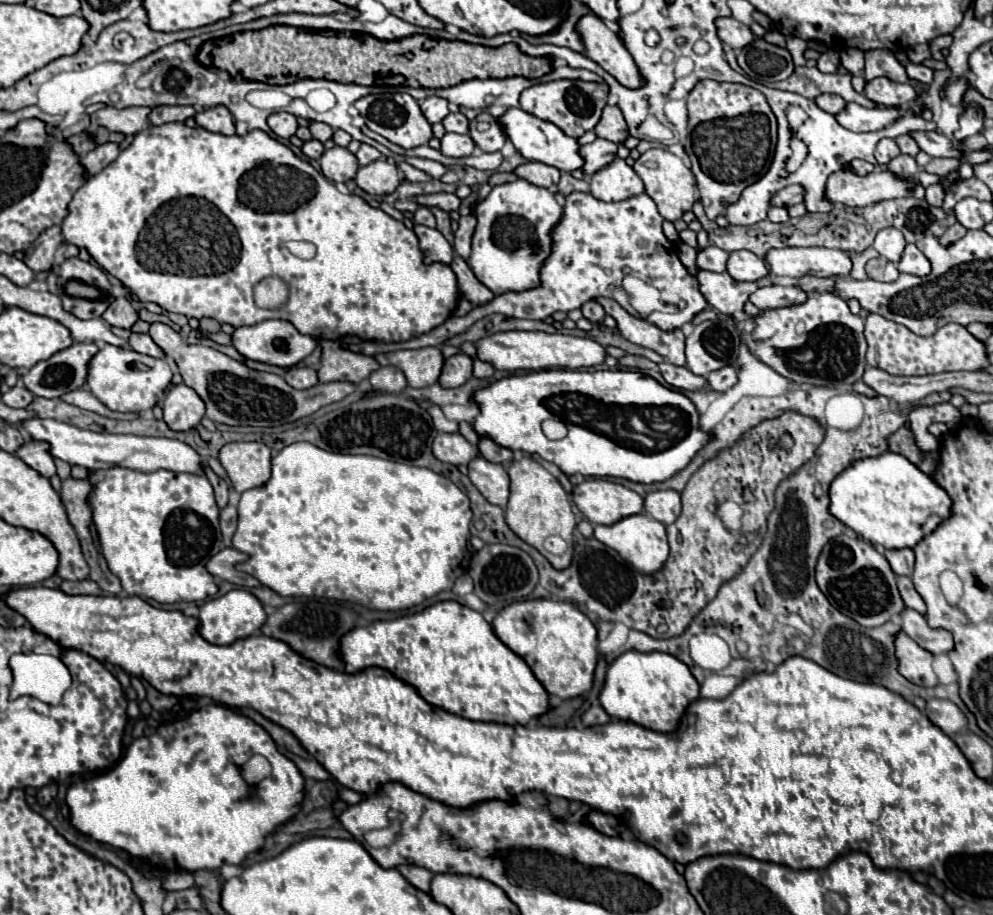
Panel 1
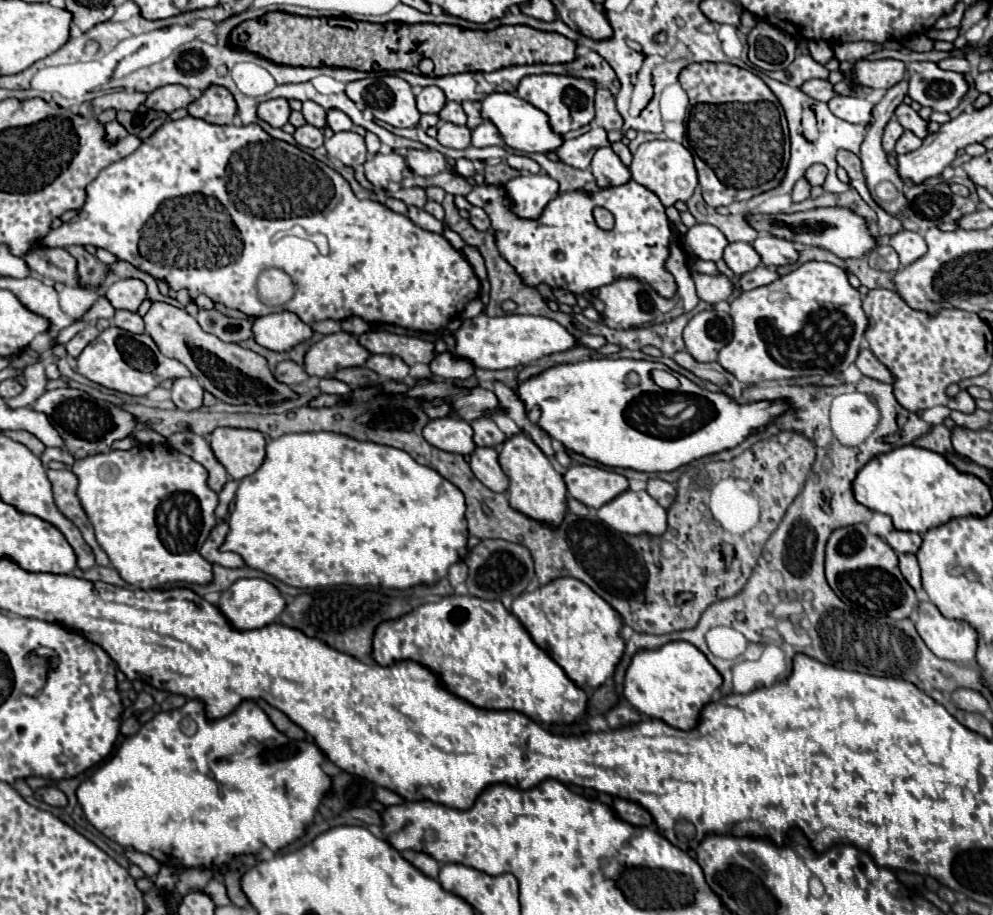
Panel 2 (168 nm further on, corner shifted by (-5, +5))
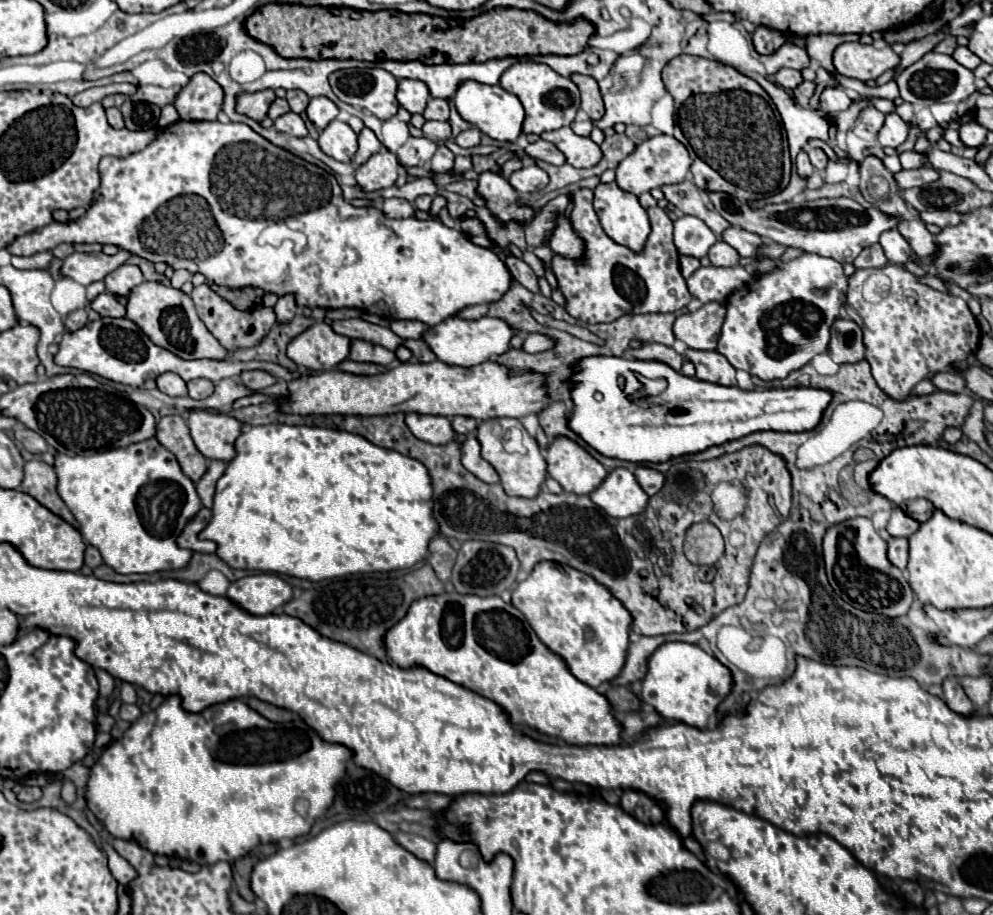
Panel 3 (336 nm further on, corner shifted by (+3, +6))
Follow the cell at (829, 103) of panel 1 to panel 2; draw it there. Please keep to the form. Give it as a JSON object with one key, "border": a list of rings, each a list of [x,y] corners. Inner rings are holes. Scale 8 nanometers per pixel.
{"border":[[[808,80],[800,86],[800,90],[804,94],[808,94],[810,98],[814,100],[820,100],[820,102],[828,102],[832,96],[834,96],[834,90],[832,90],[832,84],[828,80]]]}

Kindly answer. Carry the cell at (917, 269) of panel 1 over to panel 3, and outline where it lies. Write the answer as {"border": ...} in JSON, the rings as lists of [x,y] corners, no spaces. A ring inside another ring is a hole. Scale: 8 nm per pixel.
{"border":[[[896,227],[890,229],[890,231],[884,231],[884,235],[880,235],[879,243],[882,245],[890,263],[904,265],[912,257],[910,243],[898,233]]]}

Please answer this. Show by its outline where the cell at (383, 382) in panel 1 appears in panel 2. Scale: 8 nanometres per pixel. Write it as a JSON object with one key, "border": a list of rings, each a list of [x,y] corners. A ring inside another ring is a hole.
{"border":[[[372,354],[366,360],[366,368],[374,370],[382,380],[404,380],[408,376],[408,364],[398,356],[376,356]]]}

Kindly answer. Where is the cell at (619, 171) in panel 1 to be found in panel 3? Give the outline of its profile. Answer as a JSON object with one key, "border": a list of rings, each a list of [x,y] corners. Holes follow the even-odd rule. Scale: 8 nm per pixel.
{"border":[[[570,127],[548,131],[540,137],[554,143],[566,155],[568,163],[578,169],[590,169],[602,161],[602,149],[592,139],[578,137]]]}

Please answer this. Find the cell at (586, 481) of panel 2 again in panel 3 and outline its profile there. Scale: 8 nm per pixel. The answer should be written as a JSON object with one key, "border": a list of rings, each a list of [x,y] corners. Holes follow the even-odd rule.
{"border":[[[560,437],[546,449],[548,475],[556,479],[566,493],[590,495],[608,477],[608,471],[578,443]]]}

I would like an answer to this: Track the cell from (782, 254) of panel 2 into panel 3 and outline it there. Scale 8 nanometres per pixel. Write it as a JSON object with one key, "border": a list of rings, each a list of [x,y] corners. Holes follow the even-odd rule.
{"border":[[[730,227],[728,231],[724,231],[722,239],[732,245],[740,257],[754,257],[758,253],[758,249],[764,245],[760,235],[756,233],[750,233],[750,231],[744,231],[740,227]]]}

